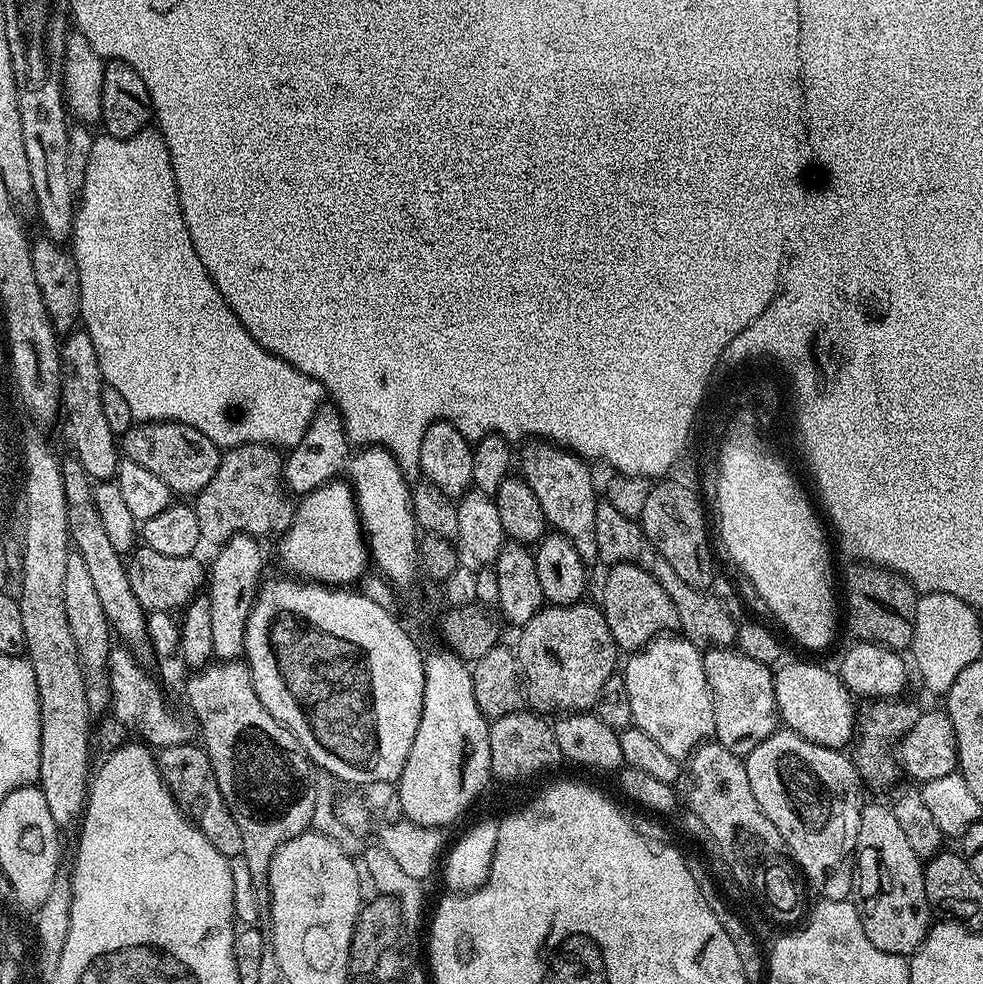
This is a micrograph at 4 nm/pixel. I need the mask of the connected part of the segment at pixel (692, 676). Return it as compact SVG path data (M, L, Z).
M661 634L647 646L633 651L628 660L628 665L622 668L622 675L626 682L626 694L630 694L630 714L632 724L642 729L670 758L684 762L701 744L711 741L716 735L714 726L714 702L710 694L710 686L706 682L704 673L704 657L701 649L696 648L679 635Z

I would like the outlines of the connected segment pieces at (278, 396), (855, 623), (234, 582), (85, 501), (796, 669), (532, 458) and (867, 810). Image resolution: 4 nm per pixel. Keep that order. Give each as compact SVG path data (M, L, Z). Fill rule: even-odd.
M143 130L125 140L107 134L95 137L93 149L90 150L89 165L86 166L85 184L78 191L78 207L76 220L72 224L70 252L76 262L78 278L81 279L80 320L94 342L94 350L98 350L98 362L105 385L113 387L122 394L137 421L176 421L185 424L193 427L194 430L201 431L220 450L241 448L243 444L266 444L277 450L291 450L302 442L305 430L310 426L316 412L325 403L326 389L290 362L258 346L258 342L250 338L246 326L238 322L234 310L230 310L230 306L214 286L210 274L206 274L206 266L202 266L194 250L194 242L190 242L190 234L182 218L170 154L159 131Z
M867 562L849 563L844 572L844 592L842 588L842 604L846 608L848 628L855 641L861 643L882 643L893 651L905 651L912 645L913 624L909 615L913 611L914 589L903 576L889 572L886 568L878 568Z
M235 536L219 549L220 552L210 564L210 575L206 580L206 595L210 602L210 631L214 637L213 657L220 662L236 662L243 657L246 624L250 610L256 601L257 591L262 583L260 567L264 560L255 536Z
M74 458L64 460L60 465L62 482L65 488L65 504L68 507L68 538L71 547L80 552L86 564L87 573L94 582L95 593L102 604L102 614L106 614L109 625L117 637L120 636L129 649L149 647L147 620L149 613L134 598L134 590L130 590L125 557L110 543L106 529L102 527L102 518L98 518L98 510L92 497L93 485L82 470L82 466Z
M788 664L781 672L777 671L774 676L776 683L776 701L780 711L781 721L791 731L796 732L804 740L809 740L815 744L821 744L823 748L843 749L843 744L853 743L854 733L858 728L858 712L852 703L854 697L847 688L844 687L843 680L835 671L827 672L820 664Z
M532 440L525 444L528 445L518 456L518 466L522 468L520 474L534 491L549 527L563 534L586 564L594 562L598 558L595 537L598 497L594 492L589 465L575 453L551 442Z
M865 803L860 809L856 839L851 899L856 905L862 930L878 950L908 958L917 952L933 923L933 905L926 894L924 864L914 854L891 807Z

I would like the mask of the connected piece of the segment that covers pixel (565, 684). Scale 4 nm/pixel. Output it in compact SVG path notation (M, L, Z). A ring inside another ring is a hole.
M589 602L578 604L553 604L541 608L524 627L519 629L520 641L514 644L517 657L528 656L522 668L522 680L528 683L528 700L531 711L537 714L575 714L595 709L598 694L602 694L602 686L617 671L616 655L618 649L610 634L610 626L606 626L606 618L599 607Z

